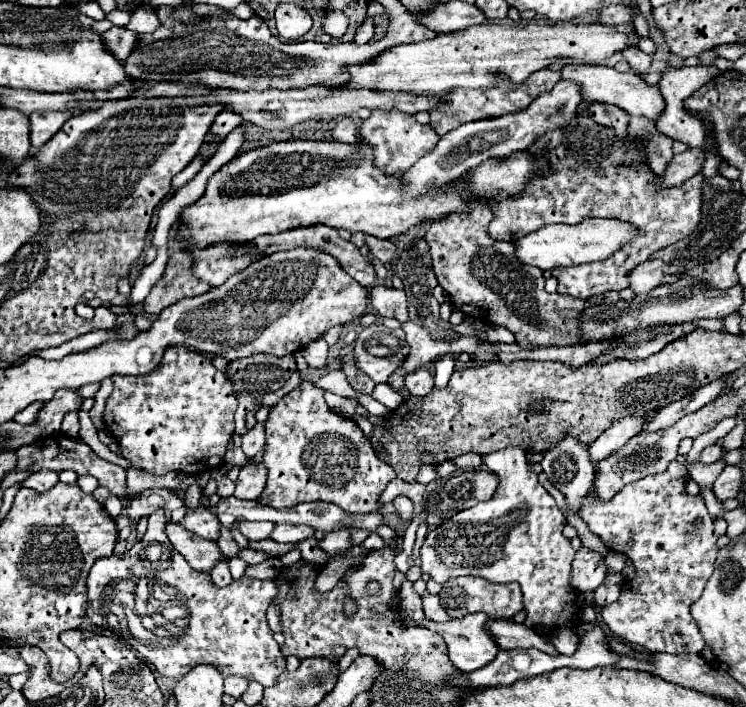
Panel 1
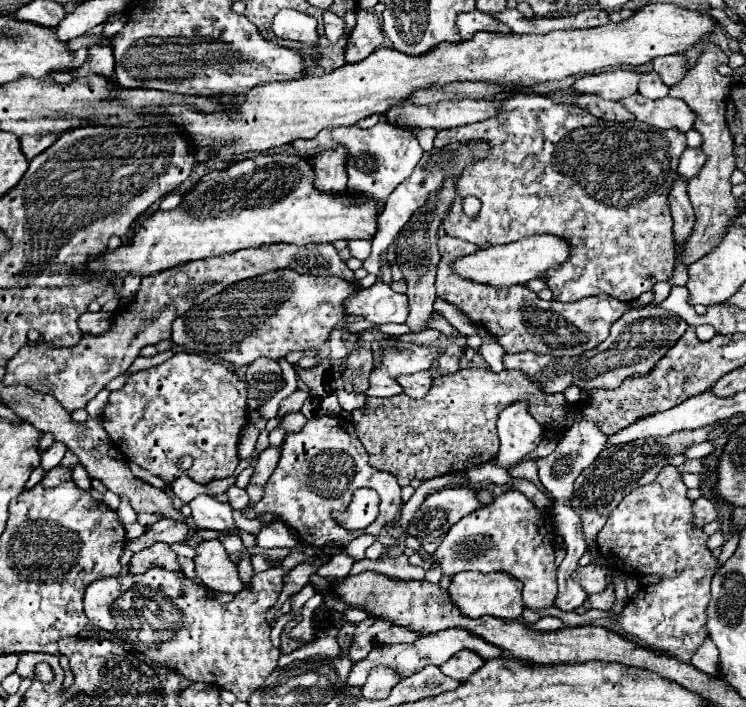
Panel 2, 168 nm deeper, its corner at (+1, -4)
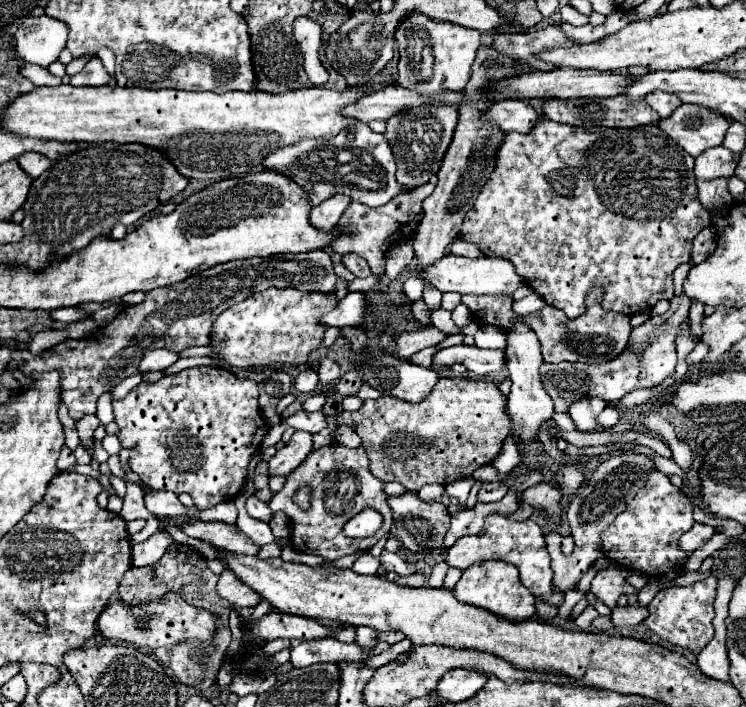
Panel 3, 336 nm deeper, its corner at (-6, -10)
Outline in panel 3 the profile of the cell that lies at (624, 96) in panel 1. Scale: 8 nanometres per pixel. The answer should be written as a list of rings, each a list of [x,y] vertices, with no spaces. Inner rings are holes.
[[[680,104],[676,112],[660,120],[660,130],[664,130],[672,140],[676,140],[692,158],[702,154],[712,146],[720,146],[730,120],[708,108],[696,104]]]

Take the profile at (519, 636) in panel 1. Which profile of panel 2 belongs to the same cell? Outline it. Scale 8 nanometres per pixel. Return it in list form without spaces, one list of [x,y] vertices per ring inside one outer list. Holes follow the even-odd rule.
[[[441,630],[437,634],[427,634],[427,636],[421,636],[417,642],[413,644],[389,644],[389,646],[377,646],[375,650],[369,652],[367,658],[359,660],[351,672],[349,672],[349,678],[347,678],[347,688],[353,688],[353,686],[363,686],[369,672],[377,666],[389,666],[393,670],[397,670],[397,674],[401,674],[401,678],[409,676],[409,674],[415,674],[417,670],[421,670],[423,666],[429,666],[429,664],[435,664],[435,666],[441,666],[443,662],[447,662],[453,654],[457,654],[459,650],[473,650],[477,654],[481,654],[483,660],[493,660],[493,658],[501,658],[505,652],[503,650],[497,650],[497,646],[489,646],[489,642],[485,642],[483,638],[477,638],[475,634],[469,634],[469,630]]]

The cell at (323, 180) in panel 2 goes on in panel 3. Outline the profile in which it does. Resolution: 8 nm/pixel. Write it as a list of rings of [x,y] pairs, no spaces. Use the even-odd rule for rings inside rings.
[[[338,194],[338,196],[332,196],[330,200],[322,202],[320,206],[312,208],[312,212],[310,212],[312,226],[316,230],[326,230],[326,232],[334,230],[336,224],[338,224],[338,220],[340,220],[340,216],[348,208],[348,204],[350,204],[350,198]]]

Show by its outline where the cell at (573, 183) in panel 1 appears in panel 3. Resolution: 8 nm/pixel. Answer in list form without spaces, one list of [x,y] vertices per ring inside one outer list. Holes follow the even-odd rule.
[[[540,120],[530,134],[518,134],[510,132],[498,152],[496,168],[488,180],[488,184],[482,188],[480,196],[474,202],[474,208],[466,214],[460,238],[466,242],[472,242],[480,248],[484,256],[496,256],[510,260],[520,274],[520,278],[530,280],[526,282],[536,294],[544,298],[546,304],[560,308],[570,320],[576,316],[582,316],[586,312],[586,292],[594,286],[604,286],[604,308],[620,314],[636,314],[650,310],[658,300],[670,300],[674,296],[674,284],[672,274],[680,264],[686,264],[690,260],[690,246],[692,238],[710,226],[712,216],[706,212],[706,208],[700,204],[696,196],[696,178],[694,178],[694,158],[688,156],[672,138],[668,138],[658,126],[640,126],[640,128],[596,128],[596,130],[582,130],[568,124],[558,124],[552,120]]]

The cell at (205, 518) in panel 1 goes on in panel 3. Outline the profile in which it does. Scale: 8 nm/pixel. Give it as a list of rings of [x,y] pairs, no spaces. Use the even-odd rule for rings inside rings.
[[[158,530],[156,534],[152,534],[148,540],[144,540],[144,542],[140,542],[140,544],[136,544],[136,546],[132,546],[132,564],[134,566],[152,566],[152,564],[156,564],[162,556],[164,556],[164,552],[166,552],[166,548],[172,544],[174,540],[164,532],[164,530]]]

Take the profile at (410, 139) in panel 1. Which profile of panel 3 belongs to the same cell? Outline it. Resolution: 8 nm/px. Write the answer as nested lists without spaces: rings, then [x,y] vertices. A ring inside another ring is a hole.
[[[362,122],[342,130],[338,136],[332,136],[328,140],[308,138],[300,140],[300,144],[290,144],[288,148],[280,148],[272,152],[272,156],[264,158],[264,168],[276,170],[288,176],[292,182],[300,184],[312,206],[328,200],[334,194],[346,194],[354,202],[378,208],[404,190],[394,178],[396,166],[386,138],[382,134],[372,132]]]

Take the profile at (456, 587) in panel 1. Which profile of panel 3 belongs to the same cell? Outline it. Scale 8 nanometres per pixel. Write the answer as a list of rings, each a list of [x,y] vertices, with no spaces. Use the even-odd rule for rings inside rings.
[[[486,560],[484,564],[472,564],[456,582],[452,594],[460,602],[490,610],[492,614],[498,614],[508,620],[528,620],[536,614],[532,592],[528,592],[528,588],[522,586],[522,582],[518,580],[518,570],[508,562]]]

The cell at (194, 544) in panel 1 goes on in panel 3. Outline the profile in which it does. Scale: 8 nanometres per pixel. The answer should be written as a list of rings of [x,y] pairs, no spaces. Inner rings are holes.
[[[224,570],[218,580],[218,592],[222,598],[226,598],[236,608],[254,608],[262,598],[258,592],[254,592],[250,586],[240,582],[230,570]]]

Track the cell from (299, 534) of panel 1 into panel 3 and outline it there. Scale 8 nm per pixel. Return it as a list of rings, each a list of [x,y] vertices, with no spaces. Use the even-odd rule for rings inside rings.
[[[255,454],[250,463],[248,479],[244,487],[244,492],[234,500],[235,506],[238,506],[238,520],[236,520],[236,526],[240,528],[240,532],[244,532],[244,534],[246,534],[254,544],[258,544],[258,546],[264,546],[264,544],[270,544],[270,542],[278,542],[278,544],[286,546],[286,544],[288,544],[286,538],[284,538],[284,540],[274,538],[274,534],[272,534],[272,530],[270,530],[270,526],[268,526],[266,522],[254,520],[254,518],[248,516],[248,512],[246,512],[246,500],[250,494],[254,494],[256,491],[253,477],[256,465],[259,461],[261,461],[260,454]]]

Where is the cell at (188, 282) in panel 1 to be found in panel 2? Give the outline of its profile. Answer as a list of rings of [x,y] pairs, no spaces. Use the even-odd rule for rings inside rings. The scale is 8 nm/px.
[[[273,244],[273,246],[259,246],[259,248],[245,248],[245,250],[237,250],[233,254],[223,254],[223,256],[215,256],[215,258],[205,258],[205,260],[195,260],[195,262],[185,262],[179,264],[177,268],[167,268],[163,272],[145,276],[141,280],[141,288],[135,294],[135,298],[131,300],[131,304],[125,306],[123,314],[115,314],[113,316],[113,324],[111,328],[101,334],[101,336],[91,336],[85,334],[81,338],[81,342],[73,348],[47,348],[47,344],[33,344],[33,346],[25,346],[23,350],[19,350],[19,354],[15,354],[9,364],[7,364],[7,374],[3,376],[1,382],[5,382],[7,386],[11,382],[33,382],[33,386],[37,386],[35,390],[45,392],[45,394],[57,394],[57,400],[61,402],[61,406],[67,412],[85,408],[85,404],[115,376],[127,372],[127,368],[131,366],[131,362],[139,356],[139,350],[147,344],[157,344],[159,340],[169,340],[171,338],[171,322],[181,316],[183,312],[187,312],[191,306],[199,306],[201,302],[205,302],[207,298],[219,294],[225,286],[245,280],[245,278],[253,278],[259,274],[265,274],[269,270],[275,268],[293,268],[297,272],[305,272],[305,274],[317,274],[317,276],[339,276],[347,282],[351,282],[357,290],[361,290],[361,286],[357,284],[357,278],[353,274],[353,270],[349,270],[349,266],[339,258],[339,252],[335,250],[333,244],[309,244],[309,246],[289,246],[289,244]]]

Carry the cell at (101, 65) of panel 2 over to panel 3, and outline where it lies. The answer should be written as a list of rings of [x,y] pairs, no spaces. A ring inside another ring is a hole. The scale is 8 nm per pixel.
[[[92,58],[84,68],[82,72],[78,72],[76,76],[70,78],[70,84],[72,86],[106,86],[110,84],[110,76],[108,72],[104,70],[100,58]]]

